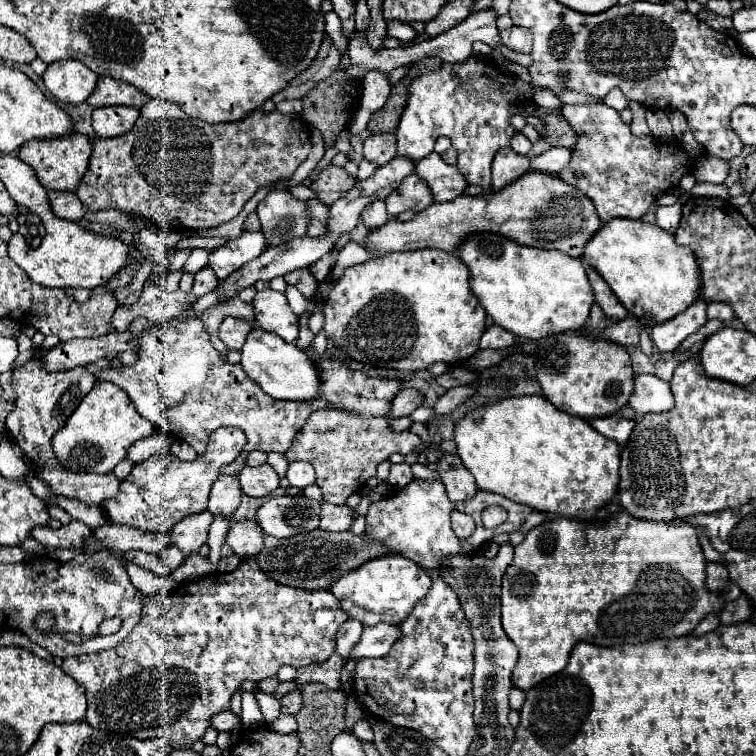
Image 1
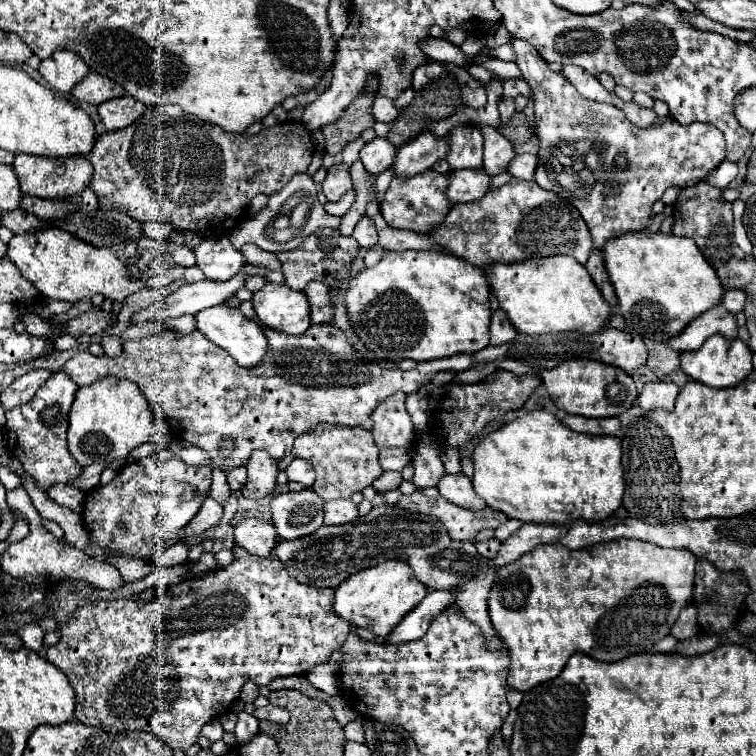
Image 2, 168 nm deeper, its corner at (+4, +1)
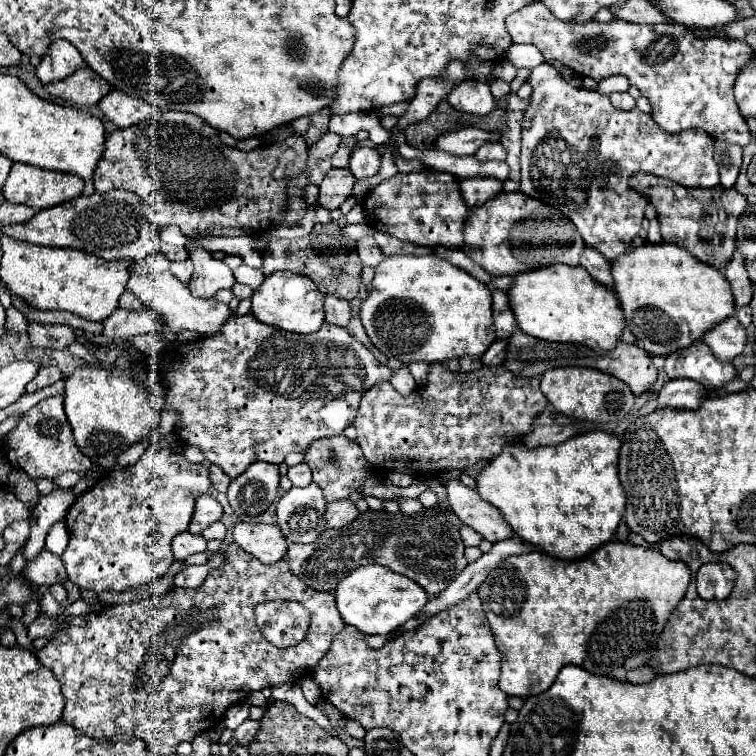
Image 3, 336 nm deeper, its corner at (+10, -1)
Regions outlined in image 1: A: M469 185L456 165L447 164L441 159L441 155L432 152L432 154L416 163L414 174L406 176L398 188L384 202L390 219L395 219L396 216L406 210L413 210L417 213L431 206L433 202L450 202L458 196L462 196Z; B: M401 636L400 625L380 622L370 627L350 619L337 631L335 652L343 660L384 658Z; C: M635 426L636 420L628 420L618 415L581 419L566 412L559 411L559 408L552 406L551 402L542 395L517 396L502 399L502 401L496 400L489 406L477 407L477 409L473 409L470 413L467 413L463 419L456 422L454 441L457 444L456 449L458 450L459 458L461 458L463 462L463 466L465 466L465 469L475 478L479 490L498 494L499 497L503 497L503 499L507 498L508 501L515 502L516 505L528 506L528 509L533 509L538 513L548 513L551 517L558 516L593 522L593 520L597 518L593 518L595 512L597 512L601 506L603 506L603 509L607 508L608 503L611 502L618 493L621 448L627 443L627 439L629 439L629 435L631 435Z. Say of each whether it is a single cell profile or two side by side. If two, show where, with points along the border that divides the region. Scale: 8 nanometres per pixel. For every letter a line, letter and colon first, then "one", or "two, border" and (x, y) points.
A: two, border (414, 173), (427, 184), (434, 201)
B: two, border (364, 626), (358, 642), (350, 651), (349, 655), (352, 658)
C: two, border (585, 420), (597, 431), (613, 439), (621, 447)

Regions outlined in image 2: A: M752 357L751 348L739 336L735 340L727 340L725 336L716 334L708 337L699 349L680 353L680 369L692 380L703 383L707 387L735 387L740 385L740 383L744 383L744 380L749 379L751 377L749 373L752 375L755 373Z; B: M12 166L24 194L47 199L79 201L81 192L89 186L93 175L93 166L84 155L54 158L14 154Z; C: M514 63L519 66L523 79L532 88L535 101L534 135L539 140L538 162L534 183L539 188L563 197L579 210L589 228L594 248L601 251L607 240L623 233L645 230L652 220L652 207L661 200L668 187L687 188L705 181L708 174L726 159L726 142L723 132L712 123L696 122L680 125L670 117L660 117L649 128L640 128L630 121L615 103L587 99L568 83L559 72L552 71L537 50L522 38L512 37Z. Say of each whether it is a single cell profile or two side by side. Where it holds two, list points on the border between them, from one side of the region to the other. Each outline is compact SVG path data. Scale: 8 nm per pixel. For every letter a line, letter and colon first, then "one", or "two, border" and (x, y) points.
A: one
B: one
C: one

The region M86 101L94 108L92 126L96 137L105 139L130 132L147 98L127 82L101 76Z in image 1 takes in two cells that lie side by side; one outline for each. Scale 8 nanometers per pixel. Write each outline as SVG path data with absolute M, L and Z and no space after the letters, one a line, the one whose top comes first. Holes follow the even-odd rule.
M109 76L98 77L93 93L86 99L92 108L105 106L125 105L141 109L147 101L141 91L136 90L131 84Z
M116 105L95 108L92 126L98 138L115 138L131 131L139 118L140 109L133 106Z

